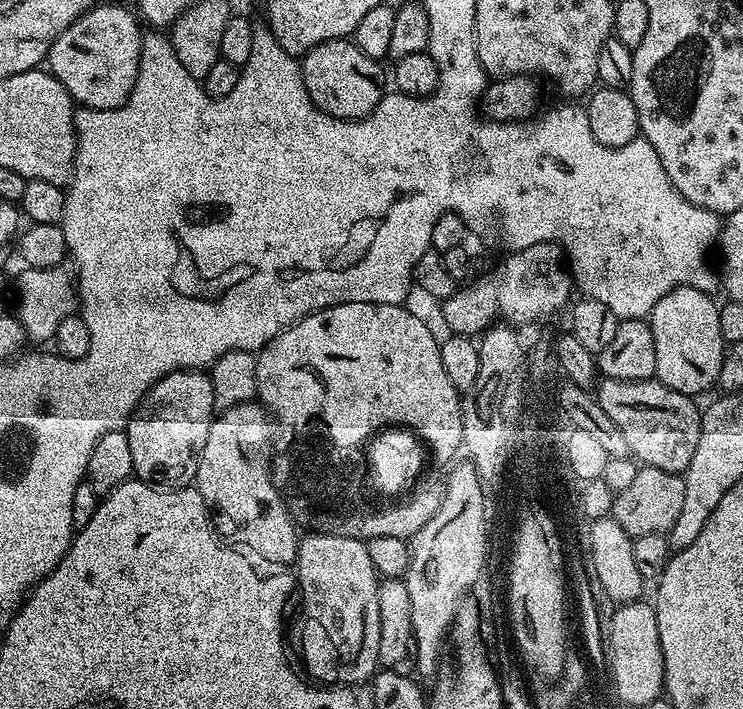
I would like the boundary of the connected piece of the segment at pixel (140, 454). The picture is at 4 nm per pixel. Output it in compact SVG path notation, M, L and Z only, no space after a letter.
M207 371L171 372L168 376L163 376L157 384L153 384L126 425L130 454L134 457L132 471L135 479L143 480L145 484L163 486L165 489L187 486L194 478L193 469L198 466L199 455L202 454L203 446L206 444L216 411L214 390Z

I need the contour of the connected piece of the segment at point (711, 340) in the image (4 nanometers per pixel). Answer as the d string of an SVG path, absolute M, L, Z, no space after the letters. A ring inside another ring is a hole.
M672 288L665 296L658 298L650 313L656 359L655 379L693 398L699 397L699 392L706 391L711 384L715 385L719 381L726 351L722 329L718 326L720 309L717 301L714 302L712 299L709 293L697 288Z

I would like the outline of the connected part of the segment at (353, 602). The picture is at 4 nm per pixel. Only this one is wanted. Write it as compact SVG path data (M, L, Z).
M313 531L310 536L304 536L299 541L299 548L296 554L296 579L298 581L299 595L304 595L304 608L308 611L309 621L313 625L324 624L326 630L326 639L328 644L320 644L314 638L308 638L302 649L302 655L308 659L308 666L312 668L312 674L316 677L324 676L324 680L329 686L357 686L363 682L371 681L374 673L378 668L378 586L380 580L374 562L370 562L370 554L368 553L367 543L363 539L356 539L354 537L335 536L332 533Z

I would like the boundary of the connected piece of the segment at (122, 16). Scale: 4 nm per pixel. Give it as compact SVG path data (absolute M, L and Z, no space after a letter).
M97 3L95 8L82 13L69 28L62 30L52 44L46 61L47 71L66 86L77 105L121 108L131 98L140 69L142 27L137 13L128 8Z

